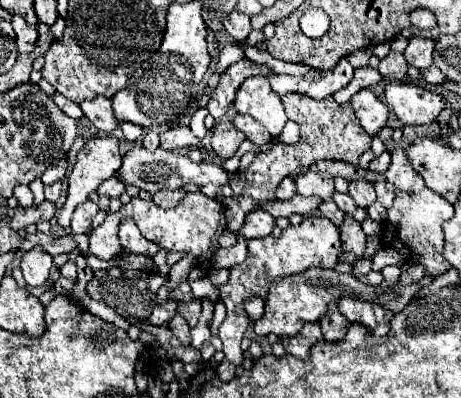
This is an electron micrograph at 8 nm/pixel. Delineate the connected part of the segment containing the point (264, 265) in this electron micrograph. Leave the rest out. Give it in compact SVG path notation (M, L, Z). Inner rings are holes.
M306 217L298 227L288 225L280 237L264 237L264 239L252 239L246 243L248 245L248 257L244 263L234 265L228 273L228 283L220 287L220 301L226 305L226 319L220 325L220 339L224 343L224 359L218 367L218 377L222 381L234 379L234 371L238 365L242 365L242 337L246 327L250 325L250 319L244 311L244 299L250 299L254 295L260 295L266 299L268 287L272 285L274 279L294 275L300 271L306 271L310 267L324 267L332 269L338 263L338 255L342 253L342 243L340 243L340 231L338 227L328 221L326 217Z

